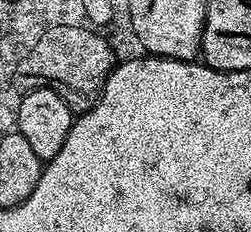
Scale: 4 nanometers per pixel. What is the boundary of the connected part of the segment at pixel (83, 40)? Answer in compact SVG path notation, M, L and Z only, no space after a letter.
M85 24L58 25L49 28L49 30L43 32L43 36L39 37L39 42L35 48L31 49L31 52L27 52L27 56L23 56L23 60L19 61L19 66L16 68L17 86L22 91L38 90L39 88L54 90L59 92L59 96L63 96L63 100L73 111L90 110L96 104L102 88L105 87L107 76L112 72L115 65L113 50L109 47L108 40L101 34L103 33Z

